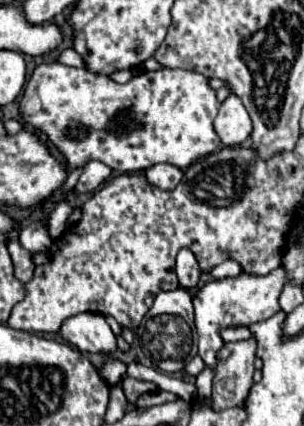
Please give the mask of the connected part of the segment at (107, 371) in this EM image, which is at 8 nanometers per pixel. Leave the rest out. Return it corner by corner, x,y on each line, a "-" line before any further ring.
108,361
108,363
100,369
100,375
104,377
104,381
106,381
108,385
120,383
122,377
124,377
124,373
126,373
126,365
124,365
122,361

